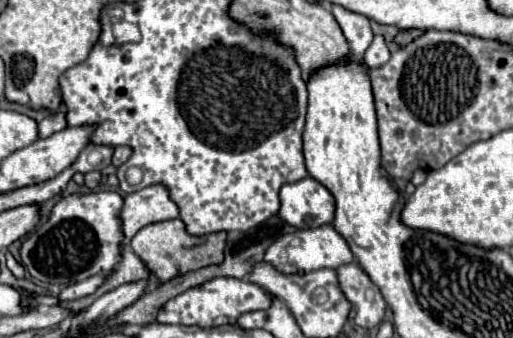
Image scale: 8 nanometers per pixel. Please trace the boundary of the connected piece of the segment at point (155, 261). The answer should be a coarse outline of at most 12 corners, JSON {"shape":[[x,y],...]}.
{"shape":[[183,220],[147,224],[131,248],[167,282],[221,264],[227,232],[191,236]]}

